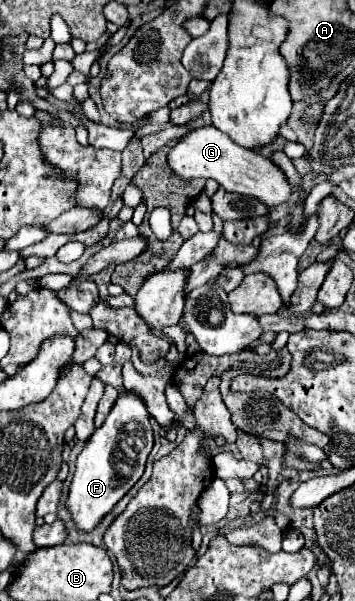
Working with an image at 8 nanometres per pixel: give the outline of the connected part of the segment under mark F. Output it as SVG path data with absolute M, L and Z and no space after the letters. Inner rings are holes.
M127 392L117 398L105 424L93 432L77 456L75 474L69 486L65 508L71 512L77 532L89 534L133 488L145 470L145 460L153 448L153 428L141 398Z

